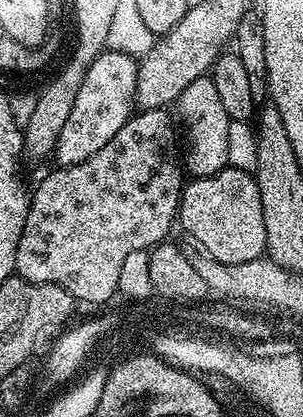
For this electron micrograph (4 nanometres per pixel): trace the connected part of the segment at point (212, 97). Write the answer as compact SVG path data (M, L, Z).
M202 76L192 81L176 104L178 117L184 138L184 167L189 176L202 178L214 176L228 165L228 129L232 120L224 109L224 104L216 90L216 85L209 76Z

